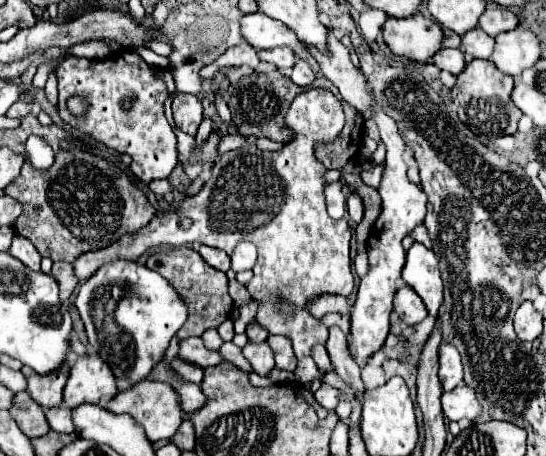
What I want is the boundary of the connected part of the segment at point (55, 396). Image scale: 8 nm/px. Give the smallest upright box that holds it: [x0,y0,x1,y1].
[22,361,70,409]

